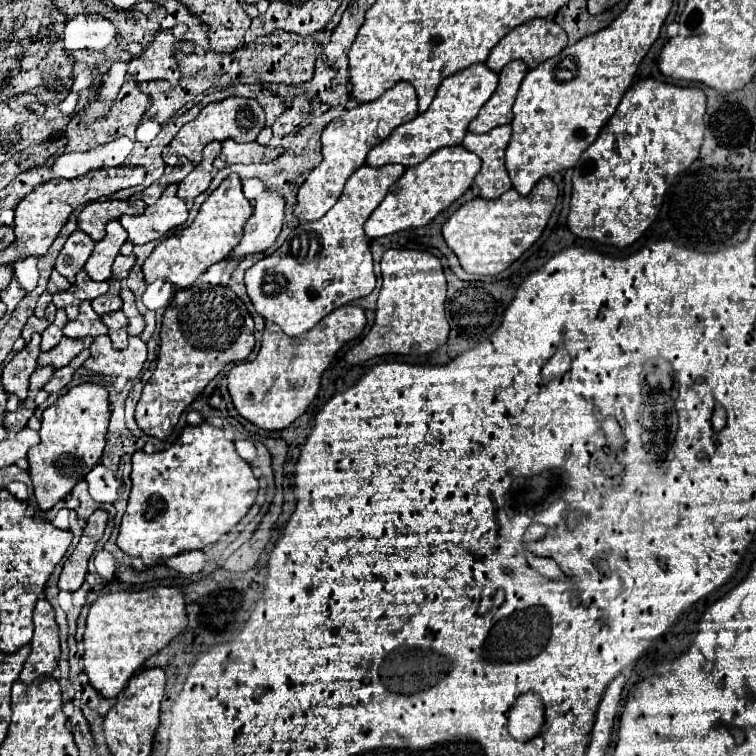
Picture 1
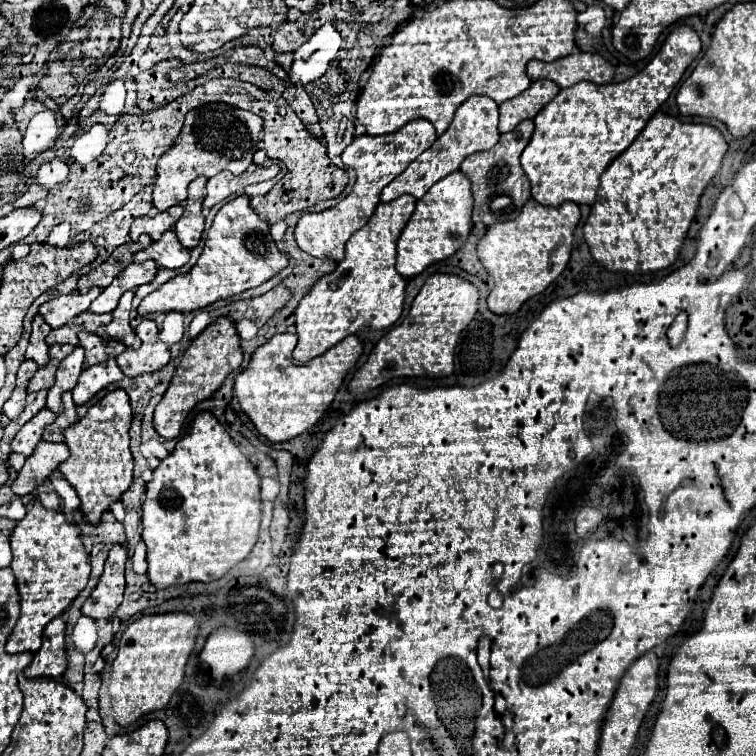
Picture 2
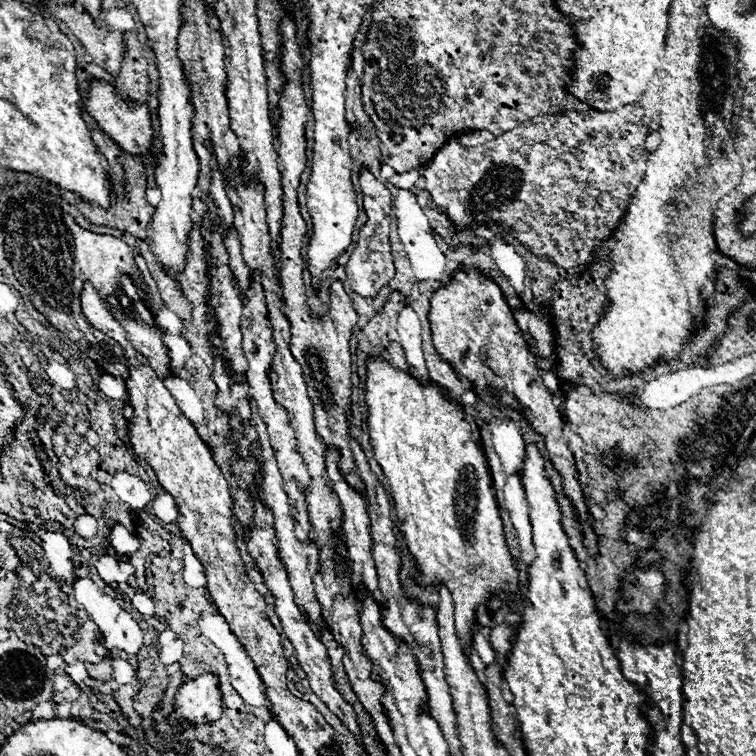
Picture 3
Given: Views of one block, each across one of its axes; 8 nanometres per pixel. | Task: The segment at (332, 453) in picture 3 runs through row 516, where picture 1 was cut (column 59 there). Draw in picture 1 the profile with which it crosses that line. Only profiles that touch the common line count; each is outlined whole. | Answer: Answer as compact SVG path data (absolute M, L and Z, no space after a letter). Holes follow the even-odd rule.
M62 338L60 344L48 352L42 352L38 358L38 366L52 366L52 368L62 368L70 364L72 358L76 358L84 348L90 348L92 338Z

